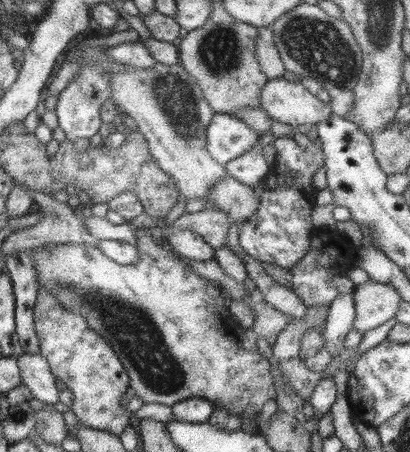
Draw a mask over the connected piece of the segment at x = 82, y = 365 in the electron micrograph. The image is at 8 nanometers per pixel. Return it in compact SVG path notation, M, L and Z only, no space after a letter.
M37 289L37 300L32 307L35 331L40 339L40 355L46 358L54 374L74 394L71 410L78 423L120 436L129 424L131 411L120 402L129 388L129 376L123 363L104 337L88 327L80 313L70 313L50 292Z

